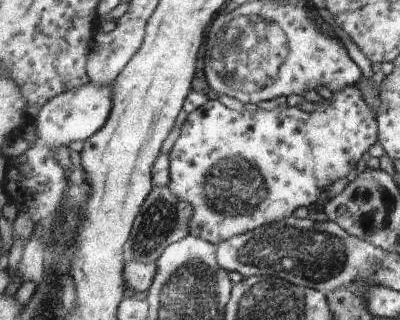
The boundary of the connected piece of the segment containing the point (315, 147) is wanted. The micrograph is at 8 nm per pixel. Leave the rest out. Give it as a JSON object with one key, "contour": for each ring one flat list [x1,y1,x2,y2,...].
{"contour":[[356,84,333,93,331,100,314,97,314,102,313,112,295,106,263,106,255,112,246,109,239,112,217,99,188,114,170,151,170,176,173,194,193,208,191,235,217,245,233,236,280,222,302,206,317,206,321,195,336,180,350,177,363,154,378,143,378,112,365,102]]}

